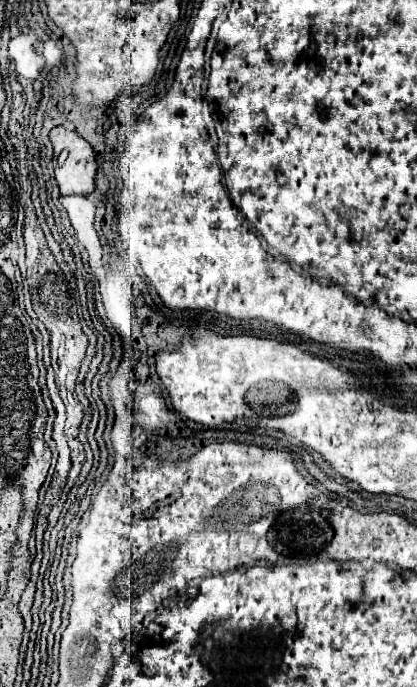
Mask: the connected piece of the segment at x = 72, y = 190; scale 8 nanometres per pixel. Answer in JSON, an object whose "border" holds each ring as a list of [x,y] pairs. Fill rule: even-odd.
{"border":[[[55,127],[49,133],[53,143],[55,179],[61,195],[87,195],[95,189],[97,161],[93,147],[75,131]]]}

